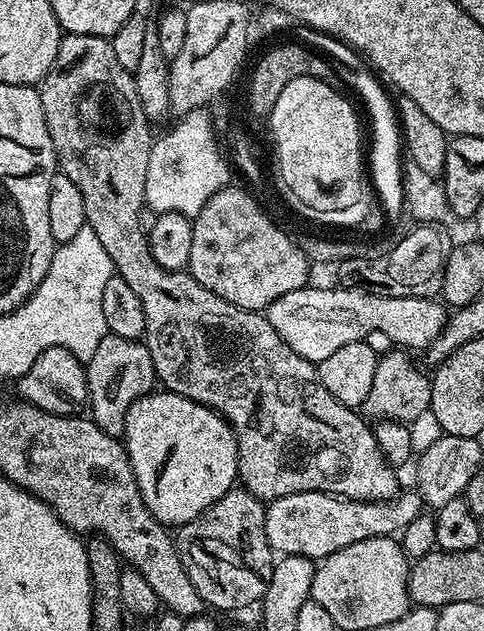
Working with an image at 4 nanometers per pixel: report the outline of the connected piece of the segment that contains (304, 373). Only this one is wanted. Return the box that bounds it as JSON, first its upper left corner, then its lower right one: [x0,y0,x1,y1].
[37,34,401,501]

